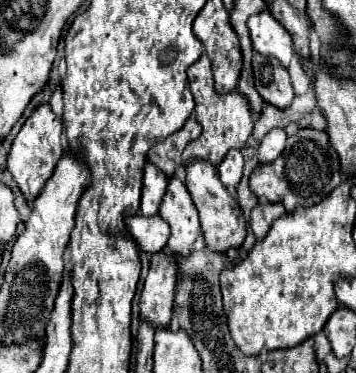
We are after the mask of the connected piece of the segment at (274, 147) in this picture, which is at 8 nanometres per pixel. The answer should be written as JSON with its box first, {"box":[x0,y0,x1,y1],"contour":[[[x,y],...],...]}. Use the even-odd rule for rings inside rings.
{"box":[258,130,286,164],"contour":[[[270,130],[270,134],[266,134],[258,146],[260,164],[268,164],[268,162],[276,160],[284,150],[284,142],[286,142],[284,130]]]}

